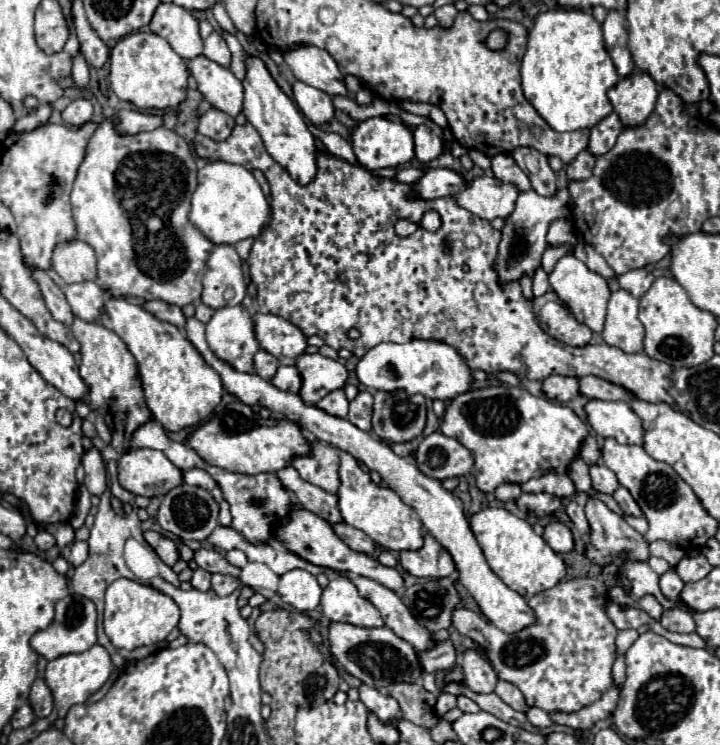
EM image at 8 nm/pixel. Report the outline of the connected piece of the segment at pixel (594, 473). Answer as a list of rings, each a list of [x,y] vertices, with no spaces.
[[[598,464],[590,466],[590,478],[592,478],[592,486],[604,494],[614,494],[620,486],[616,474],[606,466],[598,466]]]

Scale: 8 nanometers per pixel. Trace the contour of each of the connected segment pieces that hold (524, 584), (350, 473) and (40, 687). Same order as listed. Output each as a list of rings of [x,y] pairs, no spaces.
[[[482,508],[470,518],[470,528],[492,568],[492,572],[512,590],[516,590],[524,598],[532,598],[538,592],[544,592],[560,582],[566,574],[566,566],[542,536],[538,536],[532,526],[510,514],[504,508]]]
[[[340,452],[340,490],[338,496],[338,508],[346,524],[362,530],[366,536],[370,536],[376,544],[380,544],[386,550],[418,550],[424,540],[424,526],[416,518],[414,510],[406,506],[398,494],[388,486],[378,486],[370,480],[370,474],[364,472],[358,462],[346,454]]]
[[[36,678],[30,688],[30,706],[36,714],[36,718],[44,718],[52,712],[52,692],[44,678]]]

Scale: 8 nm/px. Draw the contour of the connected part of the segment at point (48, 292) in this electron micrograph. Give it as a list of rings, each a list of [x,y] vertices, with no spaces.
[[[30,268],[30,274],[32,274],[32,280],[40,286],[40,292],[46,300],[46,306],[50,310],[50,314],[58,320],[58,322],[64,322],[64,324],[72,324],[74,320],[74,314],[66,302],[66,296],[62,292],[62,288],[58,288],[52,278],[44,272],[44,270],[36,270],[36,268]]]

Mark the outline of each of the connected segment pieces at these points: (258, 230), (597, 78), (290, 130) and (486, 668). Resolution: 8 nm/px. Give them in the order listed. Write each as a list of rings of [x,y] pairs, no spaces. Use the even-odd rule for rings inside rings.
[[[208,162],[198,170],[198,186],[192,194],[190,222],[212,244],[236,244],[250,236],[260,236],[270,222],[270,206],[256,182],[256,178],[238,164]]]
[[[556,8],[536,18],[534,28],[528,34],[528,48],[522,60],[522,88],[526,86],[526,98],[552,130],[572,132],[596,126],[602,118],[612,112],[607,92],[618,80],[620,76],[616,72],[616,66],[604,48],[602,26],[594,20],[592,14],[586,14],[582,10]]]
[[[246,56],[246,78],[244,86],[244,116],[260,132],[268,154],[300,184],[308,184],[316,176],[316,146],[314,136],[308,130],[304,116],[296,104],[280,90],[270,76],[266,64],[258,56]]]
[[[466,650],[462,654],[462,672],[464,672],[464,682],[472,692],[480,694],[494,692],[498,676],[492,670],[492,664],[476,650]]]

